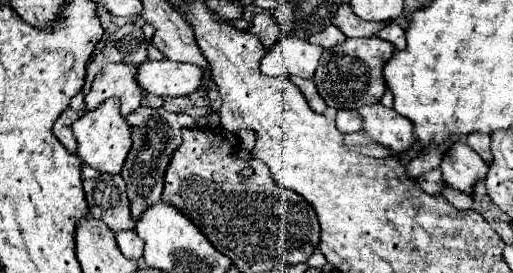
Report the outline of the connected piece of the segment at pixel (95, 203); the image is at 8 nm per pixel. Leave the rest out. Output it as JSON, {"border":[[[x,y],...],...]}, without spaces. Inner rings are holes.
{"border":[[[100,174],[94,180],[84,180],[86,202],[90,214],[102,220],[110,230],[134,230],[136,222],[130,214],[130,200],[126,196],[126,184],[120,174]]]}

